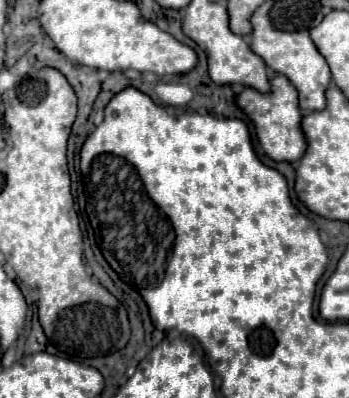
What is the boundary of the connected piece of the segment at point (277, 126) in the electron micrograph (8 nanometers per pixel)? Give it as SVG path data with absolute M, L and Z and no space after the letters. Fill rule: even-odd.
M281 74L271 76L271 92L261 94L253 88L243 88L235 96L235 104L249 116L249 120L255 126L255 134L259 140L259 146L271 160L285 160L285 162L295 162L303 156L305 152L305 138L301 132L301 110L297 106L297 90L289 84L289 80Z

